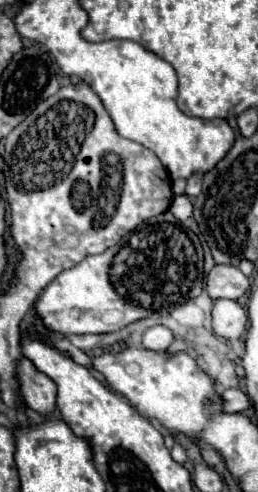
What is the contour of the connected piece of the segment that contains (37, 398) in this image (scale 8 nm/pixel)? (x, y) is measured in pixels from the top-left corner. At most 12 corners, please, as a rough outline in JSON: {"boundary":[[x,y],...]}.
{"boundary":[[19,360],[21,396],[45,418],[55,412],[55,382]]}

